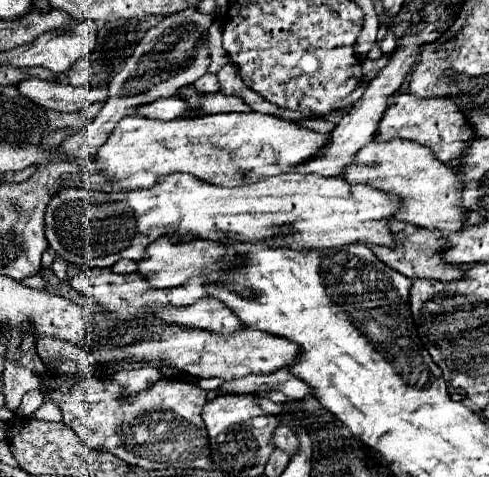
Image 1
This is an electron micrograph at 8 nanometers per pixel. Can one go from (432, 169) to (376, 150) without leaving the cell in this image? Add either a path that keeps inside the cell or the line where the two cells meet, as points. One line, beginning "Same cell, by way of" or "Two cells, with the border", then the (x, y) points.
Same cell, by way of (405, 159)

